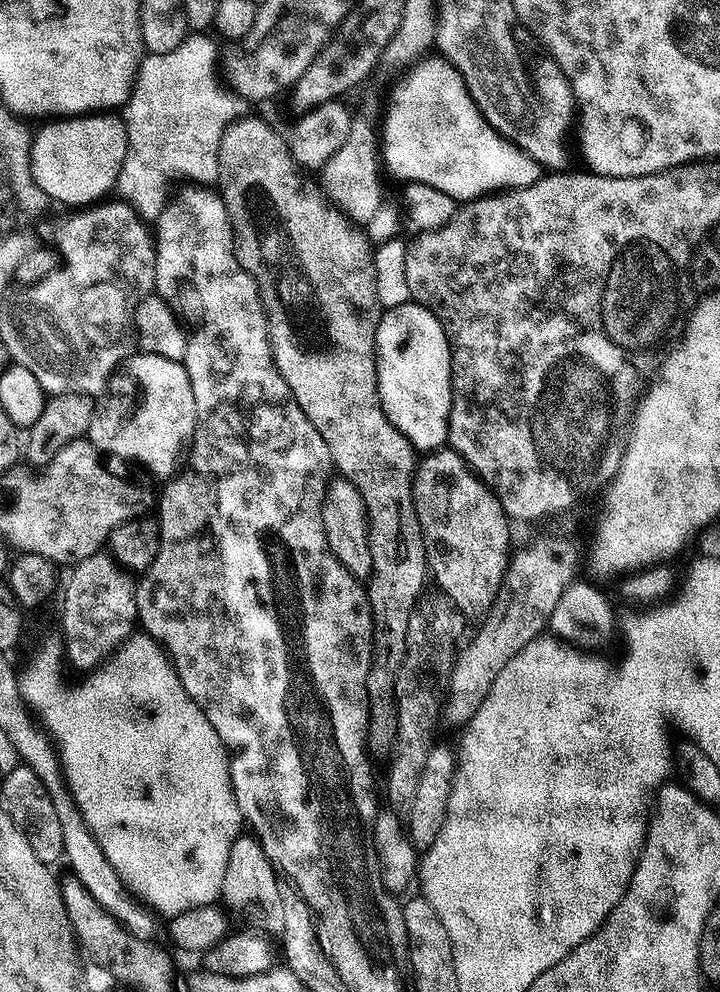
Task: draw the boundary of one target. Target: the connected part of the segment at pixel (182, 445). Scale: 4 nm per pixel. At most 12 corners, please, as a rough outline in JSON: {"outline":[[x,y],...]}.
{"outline":[[137,351],[87,439],[175,477],[196,435],[183,363]]}

